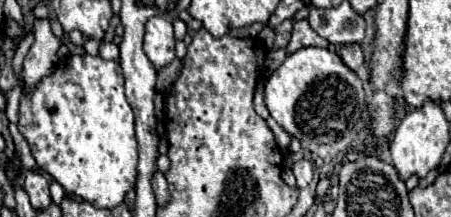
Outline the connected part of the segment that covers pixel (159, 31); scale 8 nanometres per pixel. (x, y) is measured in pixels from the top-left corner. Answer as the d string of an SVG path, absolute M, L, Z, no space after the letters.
M150 17L146 21L146 33L144 33L144 53L152 61L156 69L168 65L176 53L174 53L174 33L172 23L162 17Z

